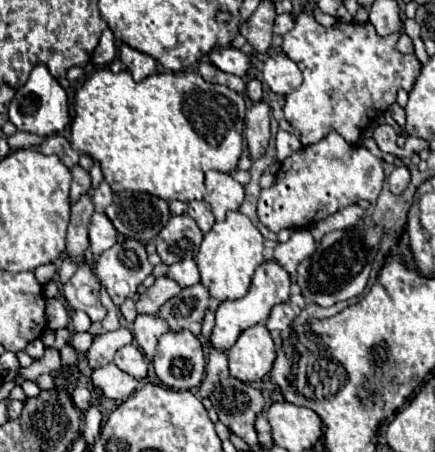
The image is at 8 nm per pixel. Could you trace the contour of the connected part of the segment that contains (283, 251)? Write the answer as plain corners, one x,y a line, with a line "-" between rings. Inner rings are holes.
297,229
293,231
291,239
287,243
279,243
273,249
273,261
279,263
291,277
291,281
295,281
297,277
297,265
305,259
311,257
315,251
315,239
307,229

